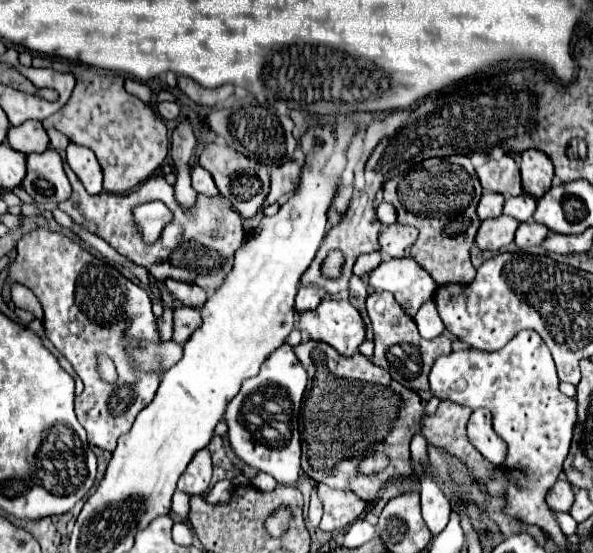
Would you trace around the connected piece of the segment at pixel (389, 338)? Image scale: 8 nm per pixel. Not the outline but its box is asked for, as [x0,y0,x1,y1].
[366,291,450,391]

